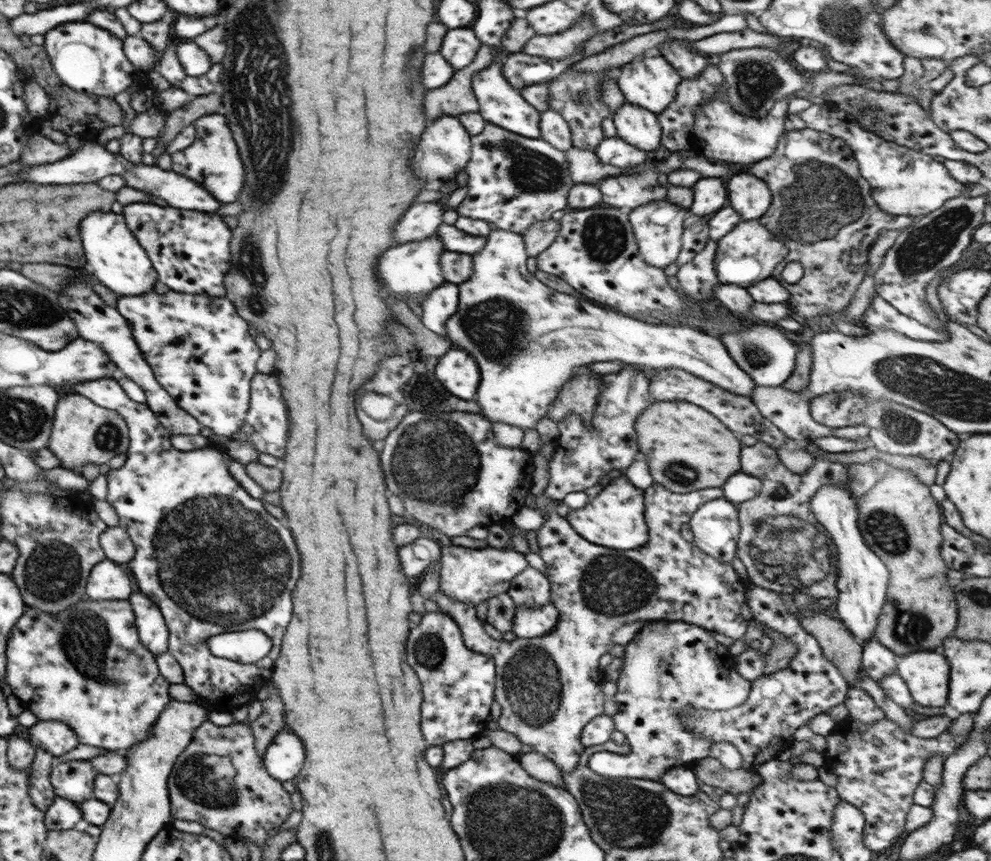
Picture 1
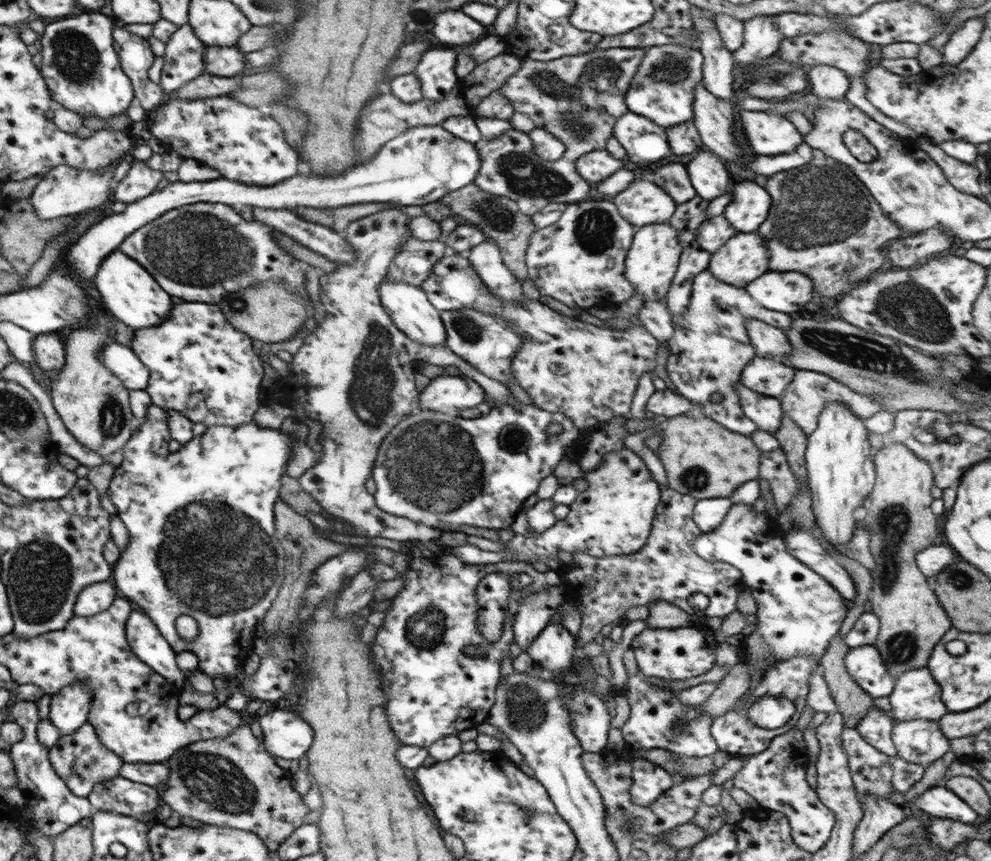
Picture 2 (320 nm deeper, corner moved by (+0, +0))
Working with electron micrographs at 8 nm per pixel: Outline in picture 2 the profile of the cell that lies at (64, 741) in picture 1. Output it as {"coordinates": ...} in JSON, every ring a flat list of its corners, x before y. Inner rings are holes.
{"coordinates":[[75,681,50,696,47,720,57,728,59,736,73,734,86,723,90,703,90,688]]}

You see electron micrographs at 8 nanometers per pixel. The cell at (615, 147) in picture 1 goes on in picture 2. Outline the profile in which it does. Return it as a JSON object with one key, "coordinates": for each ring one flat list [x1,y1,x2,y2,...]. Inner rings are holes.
{"coordinates":[[605,149,592,150,574,160,574,167,583,180,597,183,619,170,621,161,613,158]]}

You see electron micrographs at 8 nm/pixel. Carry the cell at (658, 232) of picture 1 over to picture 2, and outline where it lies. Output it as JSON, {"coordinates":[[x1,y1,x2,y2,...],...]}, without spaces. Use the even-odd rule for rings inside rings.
{"coordinates":[[666,223,635,228,629,251,625,256,623,271,625,281,644,301,665,298,675,274,681,250,677,241,677,232]]}

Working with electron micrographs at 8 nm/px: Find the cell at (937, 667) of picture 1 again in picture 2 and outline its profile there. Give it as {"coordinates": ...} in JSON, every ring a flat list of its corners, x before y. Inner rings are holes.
{"coordinates":[[926,666,906,670,898,675,888,698,891,705,890,716,895,722,937,722,948,713,941,703,939,685,933,682]]}

